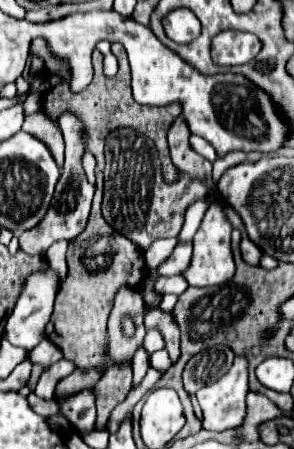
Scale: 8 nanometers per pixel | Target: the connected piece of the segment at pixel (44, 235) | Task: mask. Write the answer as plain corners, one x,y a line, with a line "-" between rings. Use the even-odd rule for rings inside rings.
63,114
59,118
59,126
61,126
61,132
65,138
65,166
61,170
61,178
57,182
53,202
51,202
47,214
41,218
41,222
37,226
21,232
21,236
19,236
19,248
31,256
43,256
47,252
47,248
57,240
67,240
67,242
75,240
87,226
89,208
91,208
91,200
93,200
93,192
95,192
95,186
87,182
85,172
81,168
81,154
85,152
81,120
77,120
71,114

